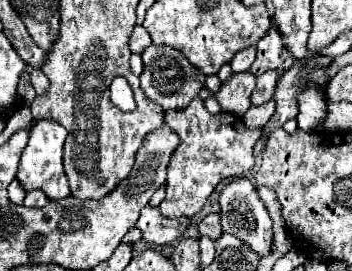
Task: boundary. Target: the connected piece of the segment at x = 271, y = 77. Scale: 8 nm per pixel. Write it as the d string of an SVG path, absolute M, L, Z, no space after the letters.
M266 72L266 74L258 76L256 88L254 88L254 92L252 92L252 106L262 106L262 104L266 104L266 102L274 96L276 82L278 82L276 72Z

